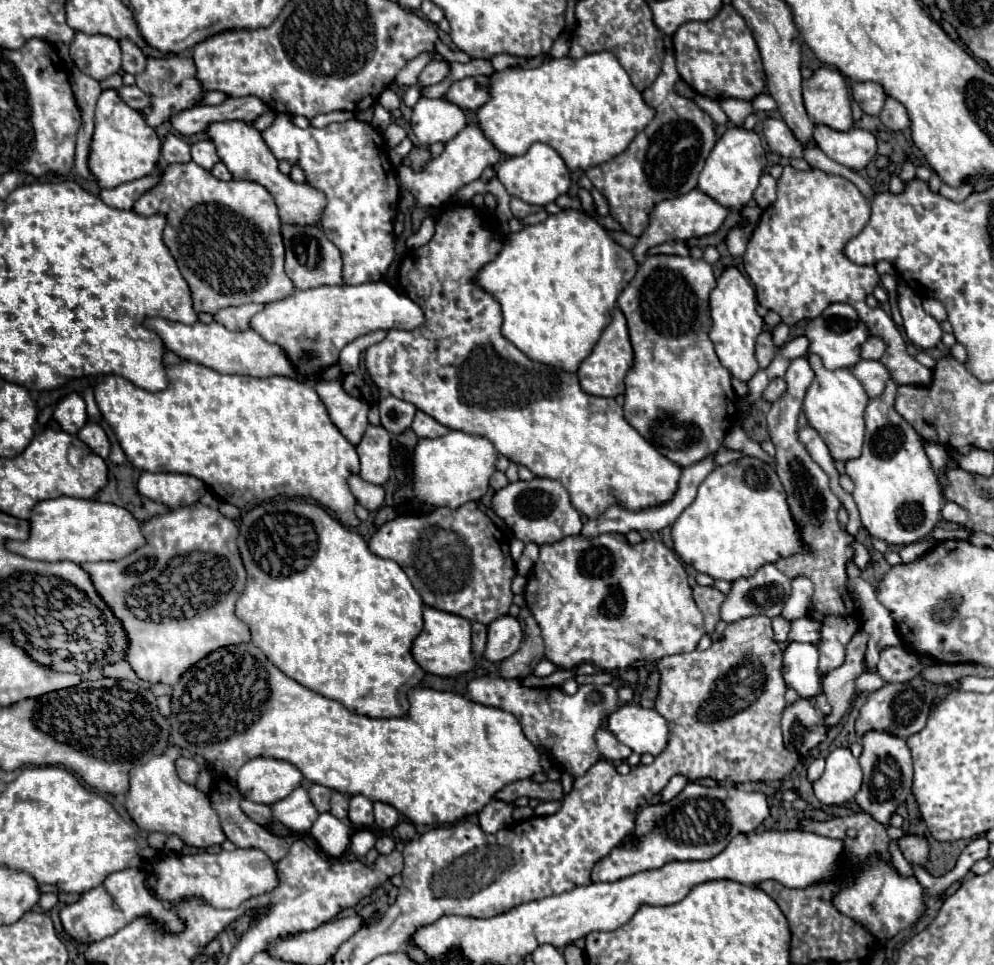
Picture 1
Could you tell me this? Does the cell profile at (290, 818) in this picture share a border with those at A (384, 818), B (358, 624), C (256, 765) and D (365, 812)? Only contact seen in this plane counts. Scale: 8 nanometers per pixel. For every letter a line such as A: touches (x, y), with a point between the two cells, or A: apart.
A: apart
B: apart
C: touches (287, 795)
D: apart

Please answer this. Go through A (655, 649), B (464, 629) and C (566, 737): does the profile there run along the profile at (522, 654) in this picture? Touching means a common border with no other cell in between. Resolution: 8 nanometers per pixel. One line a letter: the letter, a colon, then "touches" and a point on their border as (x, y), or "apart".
A: touches (539, 628)
B: apart
C: touches (507, 678)

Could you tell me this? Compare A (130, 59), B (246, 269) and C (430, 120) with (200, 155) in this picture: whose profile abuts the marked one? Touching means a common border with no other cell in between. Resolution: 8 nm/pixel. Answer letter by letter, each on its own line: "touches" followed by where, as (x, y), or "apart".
A: apart
B: touches (199, 165)
C: apart

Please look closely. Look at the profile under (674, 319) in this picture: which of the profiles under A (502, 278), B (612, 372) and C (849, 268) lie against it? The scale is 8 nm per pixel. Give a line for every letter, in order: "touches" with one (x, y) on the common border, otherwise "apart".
A: touches (626, 286)
B: touches (630, 345)
C: apart

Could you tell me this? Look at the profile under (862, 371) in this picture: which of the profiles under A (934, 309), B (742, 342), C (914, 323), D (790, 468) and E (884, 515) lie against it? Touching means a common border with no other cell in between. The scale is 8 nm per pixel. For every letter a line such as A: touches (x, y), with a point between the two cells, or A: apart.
A: apart
B: apart
C: apart
D: apart
E: touches (877, 395)

